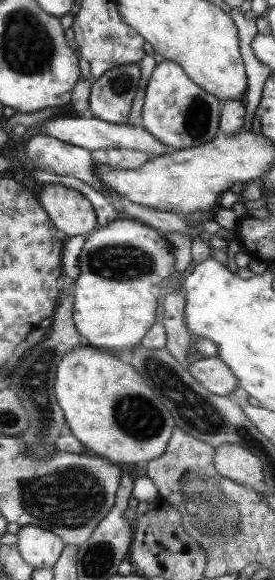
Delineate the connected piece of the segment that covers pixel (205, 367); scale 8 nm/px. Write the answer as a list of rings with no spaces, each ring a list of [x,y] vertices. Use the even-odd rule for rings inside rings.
[[[217,356],[194,360],[189,367],[189,371],[211,393],[231,396],[238,388],[238,379],[235,374]]]

